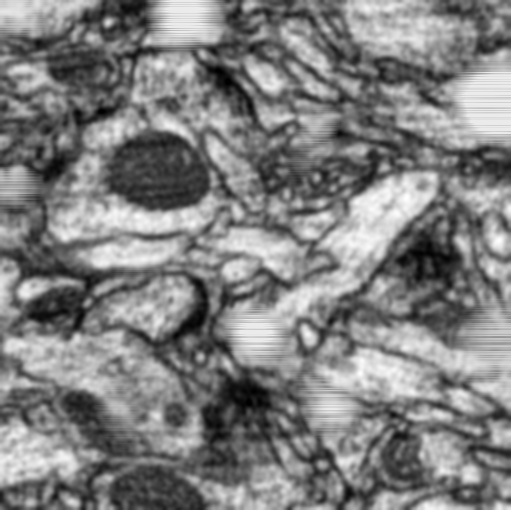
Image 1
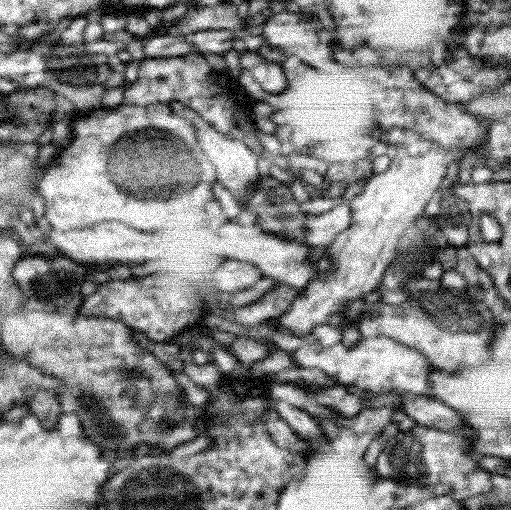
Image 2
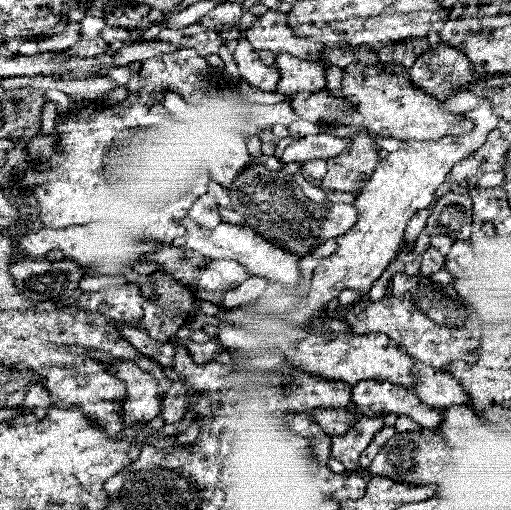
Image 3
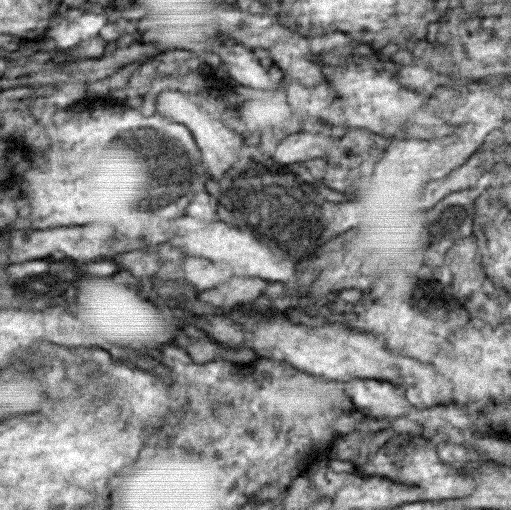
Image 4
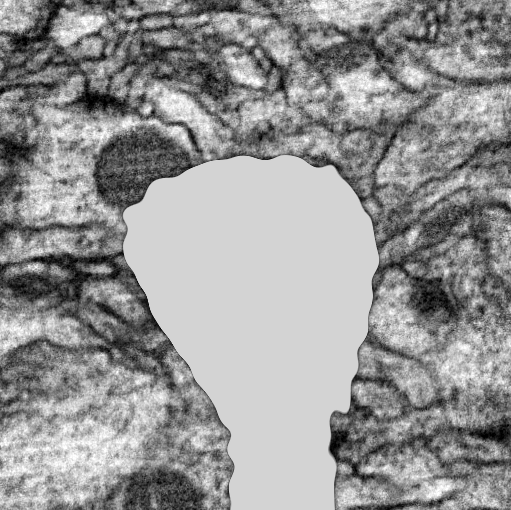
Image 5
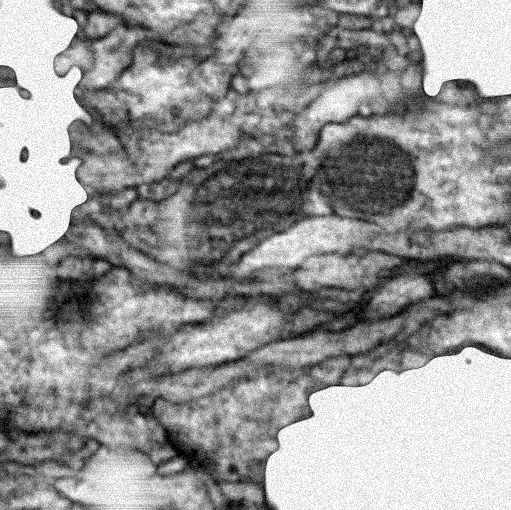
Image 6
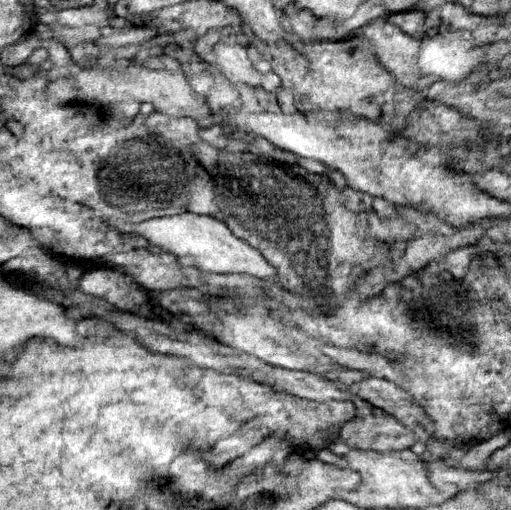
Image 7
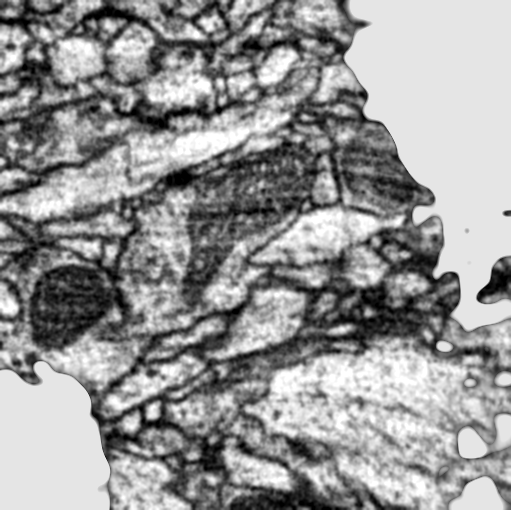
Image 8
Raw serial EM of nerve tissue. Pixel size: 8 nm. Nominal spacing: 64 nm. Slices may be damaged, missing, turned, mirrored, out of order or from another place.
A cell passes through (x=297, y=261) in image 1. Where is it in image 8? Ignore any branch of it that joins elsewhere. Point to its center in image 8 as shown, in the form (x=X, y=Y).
(x=323, y=234)

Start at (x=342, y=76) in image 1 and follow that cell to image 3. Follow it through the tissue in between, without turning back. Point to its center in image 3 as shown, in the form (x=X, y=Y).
(x=271, y=32)

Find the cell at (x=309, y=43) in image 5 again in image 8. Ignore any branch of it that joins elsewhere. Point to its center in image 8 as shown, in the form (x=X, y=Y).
(x=211, y=21)

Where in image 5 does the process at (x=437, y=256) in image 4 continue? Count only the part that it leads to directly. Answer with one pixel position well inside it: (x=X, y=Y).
(x=450, y=242)

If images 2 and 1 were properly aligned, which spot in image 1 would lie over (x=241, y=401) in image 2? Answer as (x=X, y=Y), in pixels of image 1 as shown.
(x=243, y=410)

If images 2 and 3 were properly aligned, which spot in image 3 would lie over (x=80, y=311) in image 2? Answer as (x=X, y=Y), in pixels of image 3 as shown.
(x=80, y=311)

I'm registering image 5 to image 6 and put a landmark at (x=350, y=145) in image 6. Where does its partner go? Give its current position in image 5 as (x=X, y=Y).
(x=160, y=145)

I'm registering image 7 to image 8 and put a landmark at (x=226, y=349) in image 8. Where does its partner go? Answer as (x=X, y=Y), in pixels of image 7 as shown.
(x=291, y=359)

